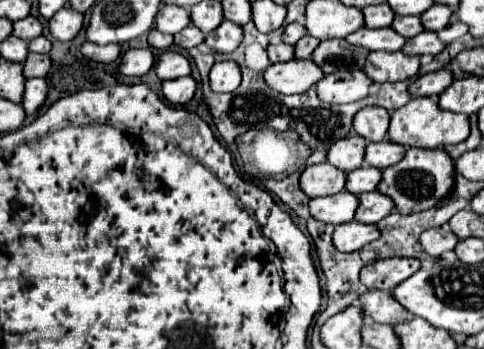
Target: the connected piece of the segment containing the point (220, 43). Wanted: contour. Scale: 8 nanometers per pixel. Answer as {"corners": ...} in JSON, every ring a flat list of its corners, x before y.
{"corners":[[225,20,219,28,207,34,205,44,215,52,233,52,243,42,243,28]]}

